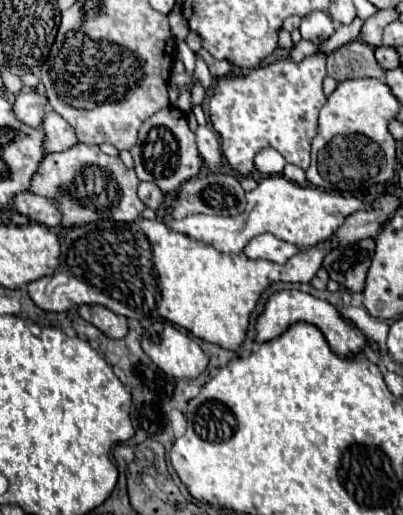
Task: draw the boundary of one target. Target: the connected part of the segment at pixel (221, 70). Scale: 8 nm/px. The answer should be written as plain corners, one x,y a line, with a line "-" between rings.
201,48
199,50
199,54
203,56
203,60
207,62
207,66
209,66
209,70
215,74
215,76
223,76
223,74
227,74
227,72
233,72
233,70
237,70
233,64
229,64
229,62
223,62
223,60
215,60
205,48

